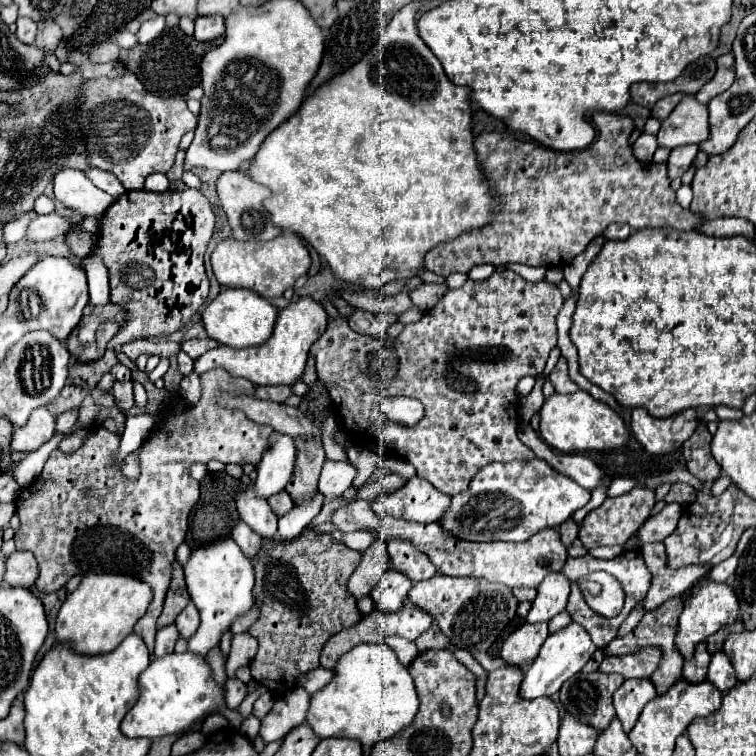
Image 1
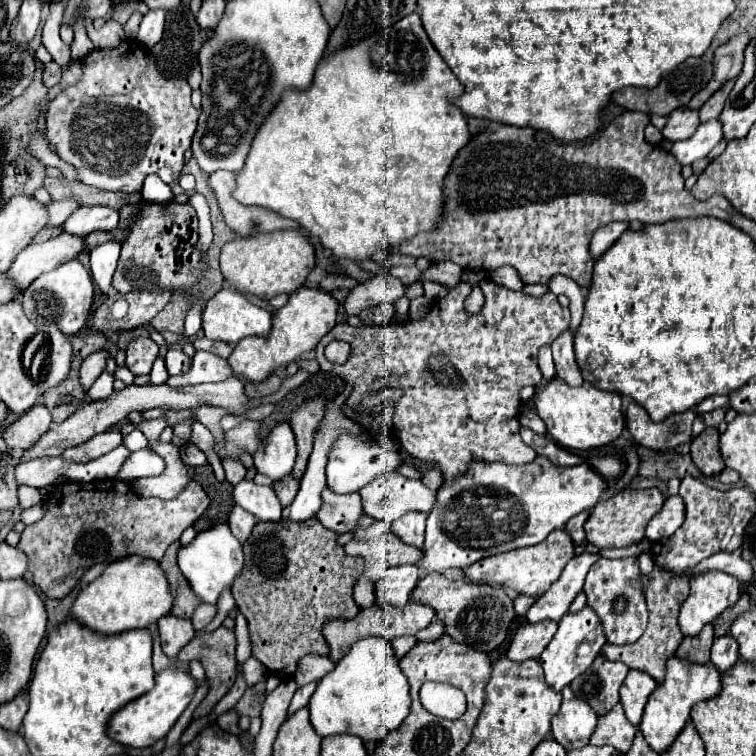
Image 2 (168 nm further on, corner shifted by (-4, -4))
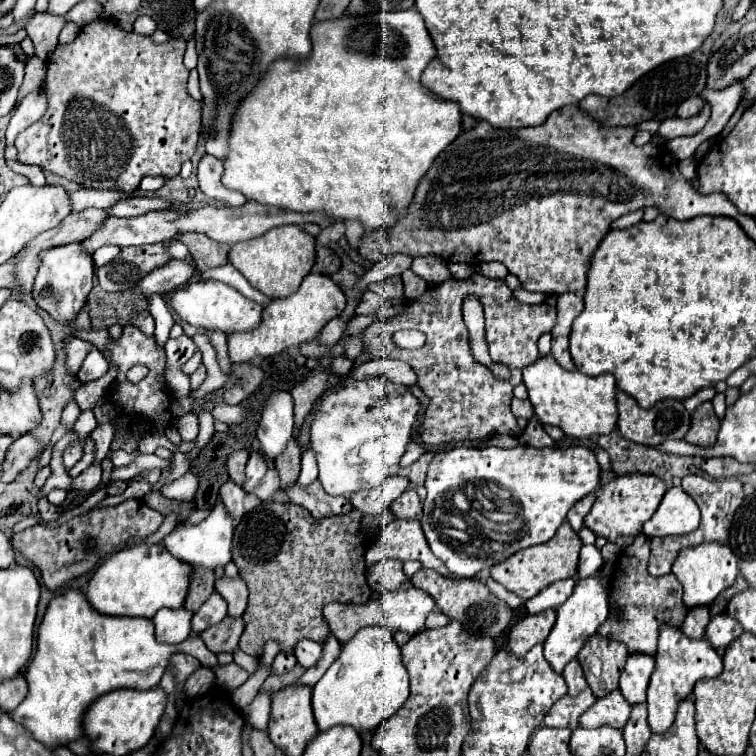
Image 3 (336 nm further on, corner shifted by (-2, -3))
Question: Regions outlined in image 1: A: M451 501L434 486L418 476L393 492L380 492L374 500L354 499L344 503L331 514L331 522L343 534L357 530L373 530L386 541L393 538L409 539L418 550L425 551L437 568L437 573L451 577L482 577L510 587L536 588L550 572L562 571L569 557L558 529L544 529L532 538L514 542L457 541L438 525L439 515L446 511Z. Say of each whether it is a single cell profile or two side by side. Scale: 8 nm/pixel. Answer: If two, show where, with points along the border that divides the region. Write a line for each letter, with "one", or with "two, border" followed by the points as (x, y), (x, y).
A: two, border (371, 501), (370, 507), (381, 517), (398, 517), (402, 520), (423, 523), (436, 522)

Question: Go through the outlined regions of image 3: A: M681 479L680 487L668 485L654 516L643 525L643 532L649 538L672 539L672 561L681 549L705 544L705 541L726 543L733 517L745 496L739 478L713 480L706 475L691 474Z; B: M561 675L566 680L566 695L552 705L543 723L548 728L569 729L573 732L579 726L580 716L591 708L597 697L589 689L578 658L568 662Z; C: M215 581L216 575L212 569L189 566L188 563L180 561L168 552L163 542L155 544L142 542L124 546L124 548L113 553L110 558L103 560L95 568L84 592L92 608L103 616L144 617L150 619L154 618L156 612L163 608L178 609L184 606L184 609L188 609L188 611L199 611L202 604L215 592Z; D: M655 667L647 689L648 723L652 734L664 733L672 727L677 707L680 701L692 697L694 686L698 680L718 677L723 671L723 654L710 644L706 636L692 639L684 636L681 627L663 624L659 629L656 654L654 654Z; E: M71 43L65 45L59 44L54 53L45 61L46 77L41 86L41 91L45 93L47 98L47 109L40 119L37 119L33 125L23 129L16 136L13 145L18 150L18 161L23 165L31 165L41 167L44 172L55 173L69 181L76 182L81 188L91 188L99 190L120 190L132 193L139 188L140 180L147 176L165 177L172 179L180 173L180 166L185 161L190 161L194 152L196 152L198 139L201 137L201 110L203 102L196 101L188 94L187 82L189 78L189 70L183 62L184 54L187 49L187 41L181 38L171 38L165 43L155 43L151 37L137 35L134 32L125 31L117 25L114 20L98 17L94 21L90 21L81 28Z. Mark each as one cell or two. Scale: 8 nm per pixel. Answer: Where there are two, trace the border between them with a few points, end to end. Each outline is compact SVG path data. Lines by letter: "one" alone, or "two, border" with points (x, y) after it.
A: two, border (681, 486), (698, 508), (700, 513), (698, 525), (690, 532), (664, 535), (662, 537)
B: one
C: two, border (195, 568), (192, 571), (187, 594), (183, 602), (184, 605)
D: one
E: one

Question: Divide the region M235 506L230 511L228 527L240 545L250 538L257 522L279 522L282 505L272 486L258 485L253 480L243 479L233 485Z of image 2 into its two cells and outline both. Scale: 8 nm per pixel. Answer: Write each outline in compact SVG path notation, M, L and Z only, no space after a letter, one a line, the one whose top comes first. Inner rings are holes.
M243 479L233 485L235 505L254 515L257 522L279 522L282 519L282 505L272 486L258 485L253 480Z
M235 505L230 511L228 527L232 531L232 535L240 541L240 545L246 543L247 538L250 538L257 520L250 512L243 510L241 506Z

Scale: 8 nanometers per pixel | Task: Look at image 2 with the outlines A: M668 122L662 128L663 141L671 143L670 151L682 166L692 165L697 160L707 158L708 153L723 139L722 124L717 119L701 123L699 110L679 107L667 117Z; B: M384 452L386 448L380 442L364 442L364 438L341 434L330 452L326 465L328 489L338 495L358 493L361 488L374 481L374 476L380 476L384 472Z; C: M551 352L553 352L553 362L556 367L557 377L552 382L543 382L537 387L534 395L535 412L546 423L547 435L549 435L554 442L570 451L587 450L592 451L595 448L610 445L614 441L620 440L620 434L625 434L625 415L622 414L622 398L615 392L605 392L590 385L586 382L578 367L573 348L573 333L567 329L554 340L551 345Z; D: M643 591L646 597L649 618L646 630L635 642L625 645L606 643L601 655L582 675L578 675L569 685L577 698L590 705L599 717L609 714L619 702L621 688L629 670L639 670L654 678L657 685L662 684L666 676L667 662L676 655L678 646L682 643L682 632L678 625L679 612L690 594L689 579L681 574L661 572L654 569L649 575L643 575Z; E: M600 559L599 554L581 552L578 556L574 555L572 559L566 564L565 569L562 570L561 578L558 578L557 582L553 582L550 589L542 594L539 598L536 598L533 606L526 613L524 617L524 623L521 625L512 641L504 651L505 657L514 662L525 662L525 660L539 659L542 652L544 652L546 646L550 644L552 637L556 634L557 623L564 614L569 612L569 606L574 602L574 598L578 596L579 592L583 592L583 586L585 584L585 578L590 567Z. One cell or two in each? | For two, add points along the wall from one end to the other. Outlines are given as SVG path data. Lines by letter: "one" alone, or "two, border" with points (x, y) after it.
A: two, border (701, 123), (690, 137), (671, 143)
B: one
C: two, border (557, 377), (573, 386), (580, 385), (584, 380)
D: two, border (600, 655), (605, 659), (621, 661), (629, 669)
E: two, border (525, 621), (537, 622), (550, 619), (556, 623)

